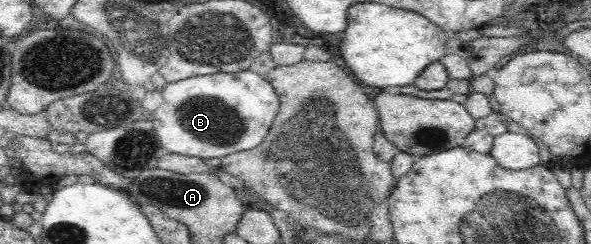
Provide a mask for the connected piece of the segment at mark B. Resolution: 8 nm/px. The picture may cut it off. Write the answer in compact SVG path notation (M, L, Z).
M249 69L237 73L219 72L188 77L169 83L160 89L162 103L152 114L154 130L159 144L169 153L195 158L223 158L224 156L254 149L267 135L277 111L279 96L262 75Z

